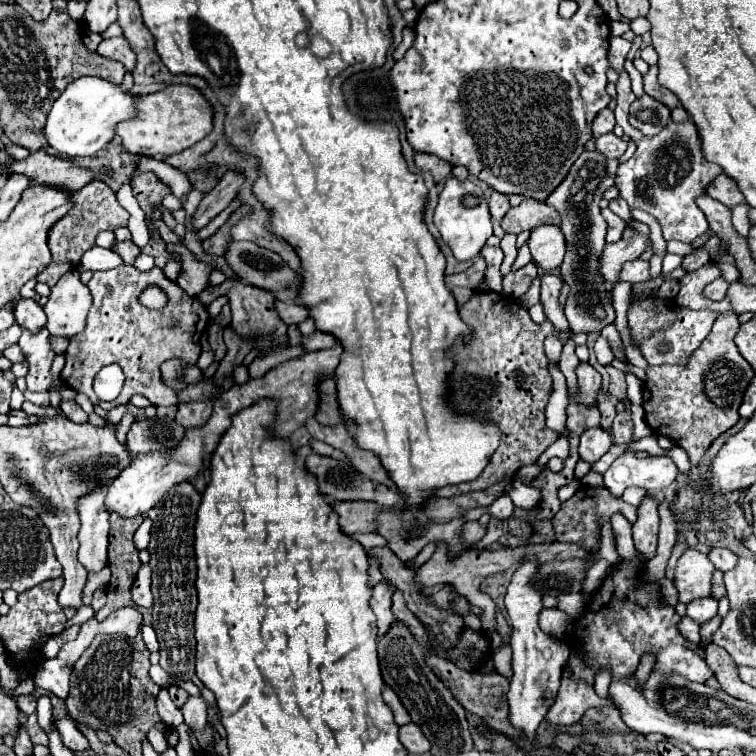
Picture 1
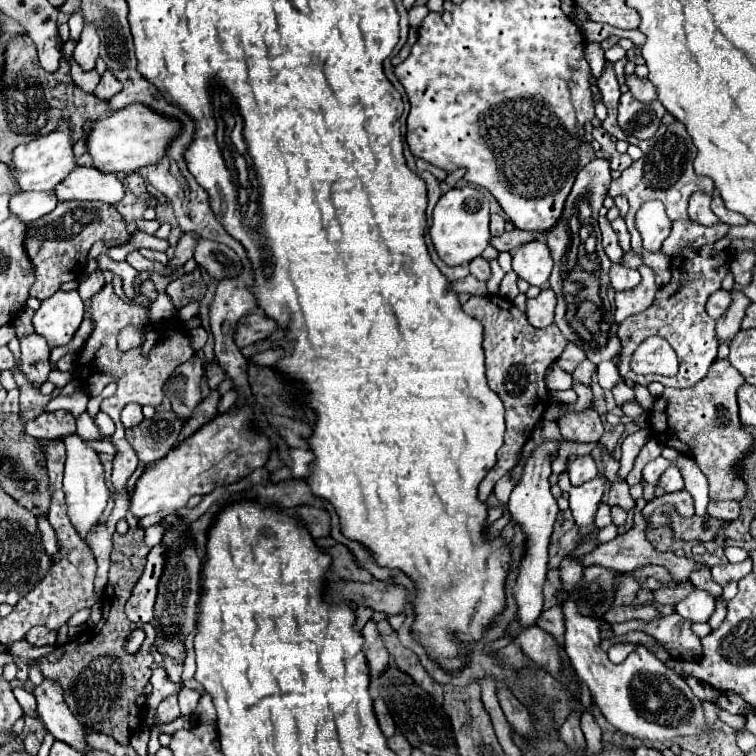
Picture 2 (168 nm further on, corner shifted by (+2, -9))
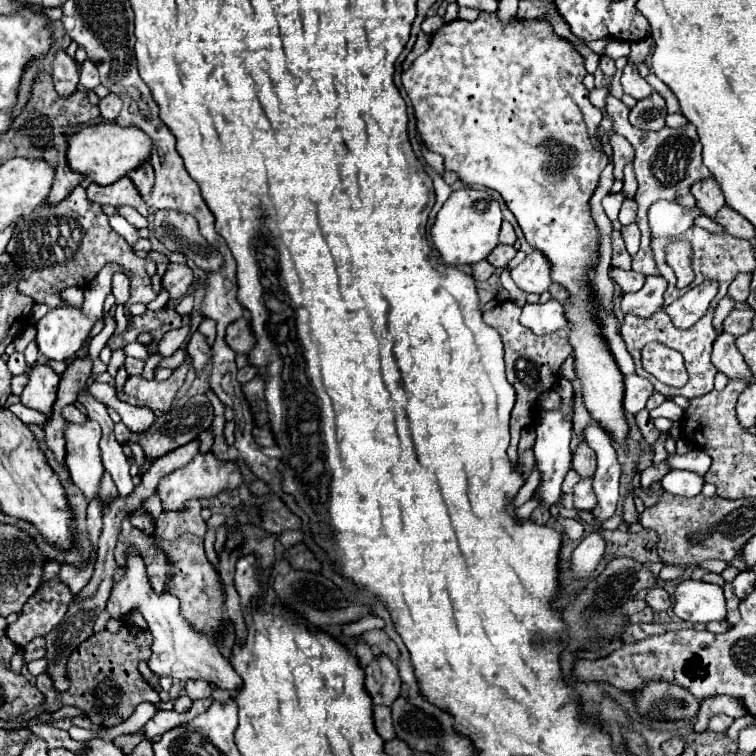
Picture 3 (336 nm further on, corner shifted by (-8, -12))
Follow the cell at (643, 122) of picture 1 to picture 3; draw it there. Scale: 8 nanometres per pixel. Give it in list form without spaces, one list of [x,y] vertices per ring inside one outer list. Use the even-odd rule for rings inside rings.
[[[656,94],[636,102],[630,110],[630,122],[640,130],[660,130],[664,128],[666,114],[666,102],[660,94]]]

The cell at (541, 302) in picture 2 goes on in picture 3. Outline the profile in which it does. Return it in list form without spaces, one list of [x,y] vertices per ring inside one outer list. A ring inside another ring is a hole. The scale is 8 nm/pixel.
[[[548,300],[546,304],[526,304],[520,314],[520,322],[534,334],[550,334],[568,326],[564,304],[558,300]]]

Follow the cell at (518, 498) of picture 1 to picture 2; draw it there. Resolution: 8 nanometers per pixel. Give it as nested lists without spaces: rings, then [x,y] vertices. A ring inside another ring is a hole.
[[[544,441],[542,445],[538,445],[532,455],[526,459],[524,463],[524,471],[522,477],[518,481],[518,485],[514,487],[510,501],[508,501],[508,511],[512,515],[512,519],[522,527],[526,539],[528,539],[528,547],[526,547],[526,555],[522,559],[520,565],[520,575],[514,587],[514,599],[518,603],[518,619],[522,627],[530,627],[536,623],[536,619],[542,613],[542,587],[546,581],[546,565],[548,565],[548,543],[550,543],[550,535],[552,535],[552,525],[558,513],[558,505],[556,499],[550,493],[550,481],[548,477],[552,475],[550,463],[552,463],[552,455],[556,455],[560,449],[558,441]]]

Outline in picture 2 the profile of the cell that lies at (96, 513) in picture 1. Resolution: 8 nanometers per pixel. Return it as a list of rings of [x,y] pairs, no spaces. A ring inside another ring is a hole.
[[[68,435],[64,439],[66,445],[66,471],[64,471],[64,493],[66,493],[66,505],[68,505],[68,515],[84,539],[86,533],[100,521],[100,515],[110,499],[110,491],[104,481],[104,467],[100,461],[98,451],[88,445],[88,441],[80,439],[78,435]]]

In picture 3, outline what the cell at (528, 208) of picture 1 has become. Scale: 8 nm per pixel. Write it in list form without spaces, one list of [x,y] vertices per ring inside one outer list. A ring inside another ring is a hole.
[[[498,244],[490,254],[488,254],[488,262],[496,268],[504,268],[512,258],[516,256],[516,248],[514,246],[506,246],[506,244]]]

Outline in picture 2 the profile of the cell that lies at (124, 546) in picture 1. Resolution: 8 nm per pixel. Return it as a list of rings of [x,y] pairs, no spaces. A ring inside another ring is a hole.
[[[130,525],[128,533],[124,535],[114,535],[110,579],[102,599],[102,621],[96,623],[90,631],[82,633],[78,639],[58,645],[52,653],[38,659],[42,675],[62,683],[66,705],[70,707],[74,717],[78,717],[82,725],[98,733],[112,735],[122,745],[128,745],[132,731],[144,723],[144,709],[134,705],[134,699],[148,685],[152,673],[150,665],[154,661],[150,653],[154,629],[150,629],[150,625],[132,623],[124,615],[124,605],[144,571],[148,553],[150,547],[144,543],[144,531],[138,525]],[[132,629],[142,629],[146,633],[146,641],[136,655],[128,655],[122,647]]]

